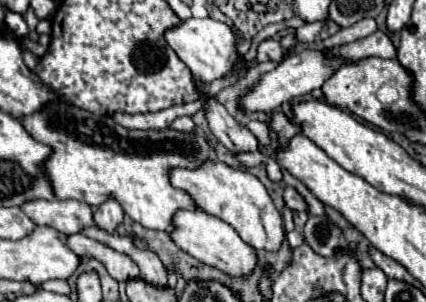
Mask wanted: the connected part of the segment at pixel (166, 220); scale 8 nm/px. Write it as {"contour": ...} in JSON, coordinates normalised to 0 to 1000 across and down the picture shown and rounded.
{"contour":[[[138,328],[106,341],[87,374],[45,387],[45,401],[82,467],[120,487],[120,513],[106,526],[101,560],[106,586],[115,586],[115,606],[124,613],[129,659],[176,659],[223,685],[265,652],[284,672],[289,699],[312,732],[331,738],[345,758],[373,765],[406,758],[401,719],[415,692],[458,692],[453,659],[434,632],[397,613],[397,560],[462,553],[495,520],[500,480],[472,440],[420,440],[397,421],[383,434],[298,434],[293,421],[275,414],[261,387],[228,387],[200,361],[181,361],[176,348],[162,348],[157,334]]]}

